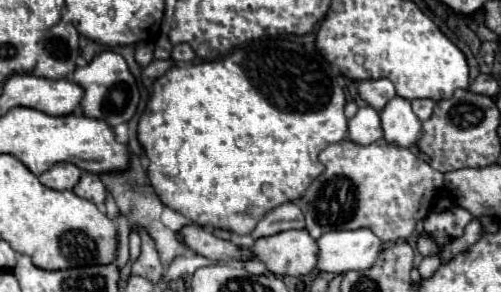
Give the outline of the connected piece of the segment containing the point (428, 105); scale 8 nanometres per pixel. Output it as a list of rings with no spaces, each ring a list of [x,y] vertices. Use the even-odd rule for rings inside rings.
[[[414,100],[414,102],[412,102],[412,110],[416,112],[416,116],[418,116],[420,122],[424,122],[424,120],[430,118],[432,106],[434,106],[432,100]]]

